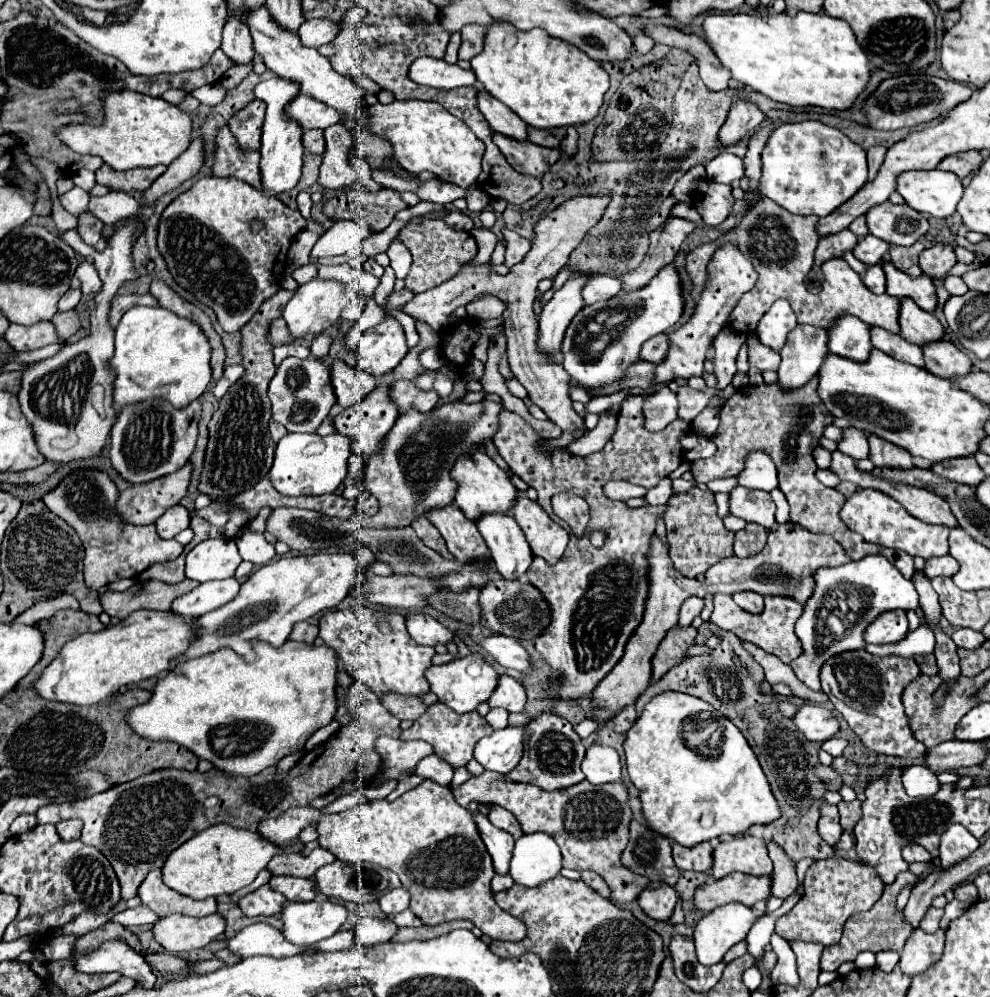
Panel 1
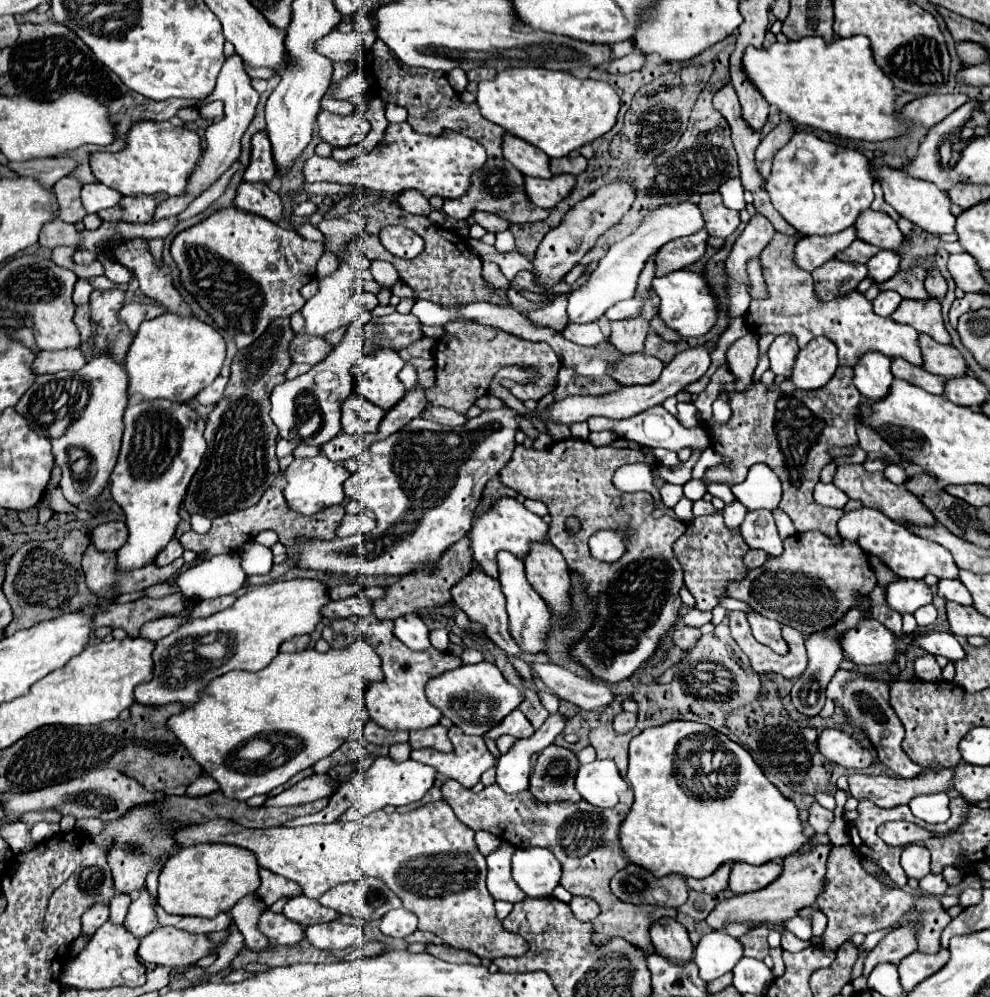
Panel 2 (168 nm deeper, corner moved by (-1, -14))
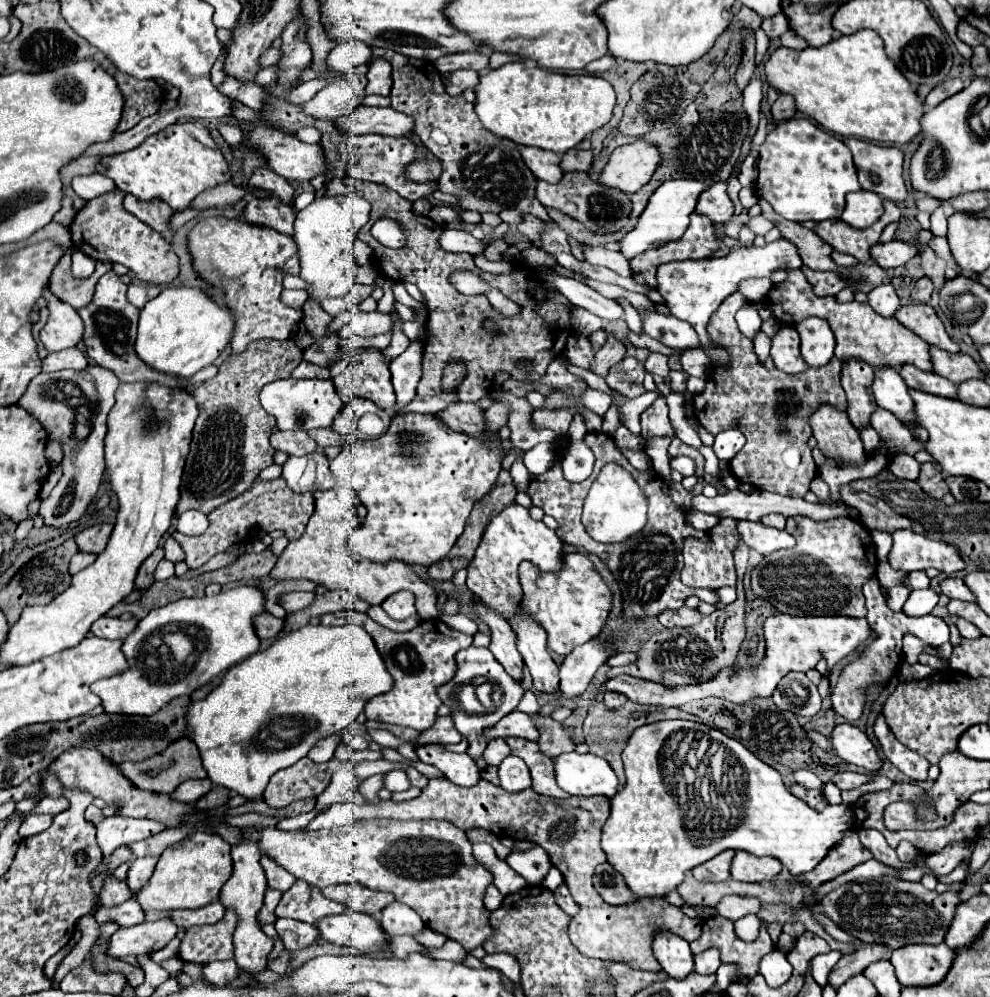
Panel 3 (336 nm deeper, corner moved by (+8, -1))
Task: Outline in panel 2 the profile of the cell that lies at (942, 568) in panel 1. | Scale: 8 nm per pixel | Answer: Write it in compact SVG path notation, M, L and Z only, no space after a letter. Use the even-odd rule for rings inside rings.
M939 580L937 594L945 600L951 600L951 602L957 602L957 604L963 604L963 606L973 604L969 590L959 580Z

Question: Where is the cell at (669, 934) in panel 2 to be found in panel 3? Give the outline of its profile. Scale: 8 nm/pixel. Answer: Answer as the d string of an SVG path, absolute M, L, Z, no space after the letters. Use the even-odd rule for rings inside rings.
M664 929L656 931L652 949L654 949L656 961L664 971L668 971L670 977L684 979L684 975L694 971L690 943L680 939L678 935L672 935L672 931L664 931Z

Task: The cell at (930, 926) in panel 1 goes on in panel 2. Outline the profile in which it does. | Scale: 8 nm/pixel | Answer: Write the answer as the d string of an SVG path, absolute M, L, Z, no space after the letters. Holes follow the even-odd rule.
M851 844L833 848L833 860L829 860L827 864L827 876L829 876L829 884L825 886L825 892L817 898L819 910L829 918L827 930L823 934L823 944L821 944L825 950L837 950L855 932L869 934L875 930L905 926L911 922L917 924L919 952L935 954L941 948L939 938L943 928L951 922L951 916L941 906L937 896L911 894L897 886L887 886L875 876L865 874L859 864L859 854Z

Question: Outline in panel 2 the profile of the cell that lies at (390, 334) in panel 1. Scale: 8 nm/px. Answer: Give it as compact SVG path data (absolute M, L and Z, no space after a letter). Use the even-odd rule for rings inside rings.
M387 348L363 356L359 366L355 366L355 392L389 412L401 400L401 396L405 396L405 388L397 378L403 364L405 362L399 358L399 354Z

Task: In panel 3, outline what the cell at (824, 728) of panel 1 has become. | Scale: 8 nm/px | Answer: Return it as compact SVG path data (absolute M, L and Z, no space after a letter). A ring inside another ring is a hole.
M852 723L836 725L830 733L830 743L834 753L846 763L854 763L870 771L878 771L882 765L872 741Z

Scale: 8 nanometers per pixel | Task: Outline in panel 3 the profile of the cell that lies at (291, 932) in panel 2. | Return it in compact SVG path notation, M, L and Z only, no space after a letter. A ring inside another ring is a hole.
M278 917L274 927L276 927L278 937L282 939L282 943L288 951L304 949L304 947L312 945L318 939L318 929L314 925L300 923L296 919L280 919Z

